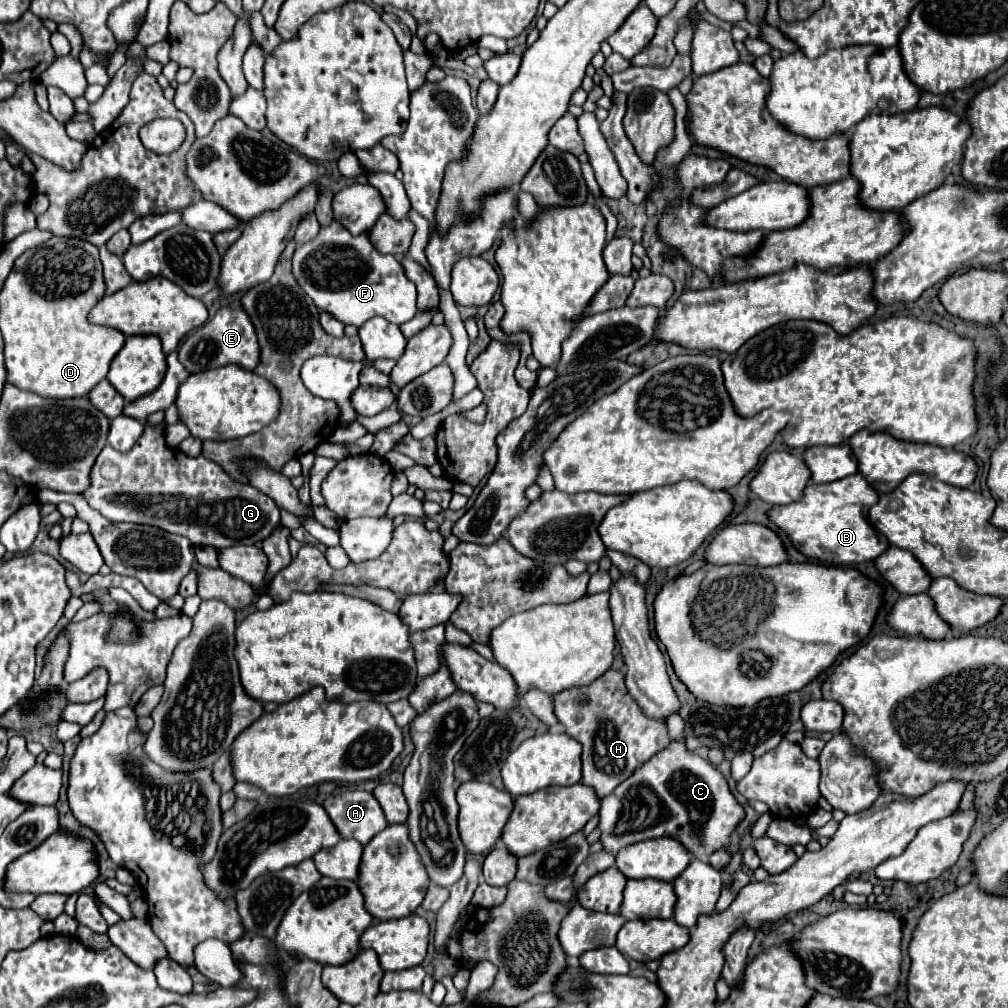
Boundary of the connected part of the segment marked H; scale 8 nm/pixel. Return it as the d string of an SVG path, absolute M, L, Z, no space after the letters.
M607 670L589 686L569 688L553 696L555 716L567 728L567 734L583 746L581 782L595 788L605 798L623 780L627 780L643 762L669 746L667 726L647 718L629 696L625 676L619 670Z

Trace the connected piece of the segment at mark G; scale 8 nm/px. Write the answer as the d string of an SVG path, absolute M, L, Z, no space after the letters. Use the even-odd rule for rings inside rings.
M145 424L145 432L139 442L125 454L111 450L107 444L91 468L91 486L83 492L83 496L91 508L101 512L111 522L157 526L171 534L189 538L191 544L213 546L219 550L235 544L257 544L273 534L279 526L279 506L267 494L251 484L239 484L231 480L219 464L207 458L189 458L181 450L169 448L165 444L165 424L161 428Z

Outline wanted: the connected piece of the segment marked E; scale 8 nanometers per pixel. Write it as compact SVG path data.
M239 304L223 306L211 320L193 330L185 342L177 350L179 362L193 374L211 368L219 368L225 364L237 364L243 370L253 370L259 364L259 342L255 336L255 328Z

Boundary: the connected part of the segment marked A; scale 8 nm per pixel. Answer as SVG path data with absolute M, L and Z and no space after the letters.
M347 790L339 796L327 798L323 808L327 810L341 838L355 838L363 846L375 834L387 828L383 810L371 792Z

